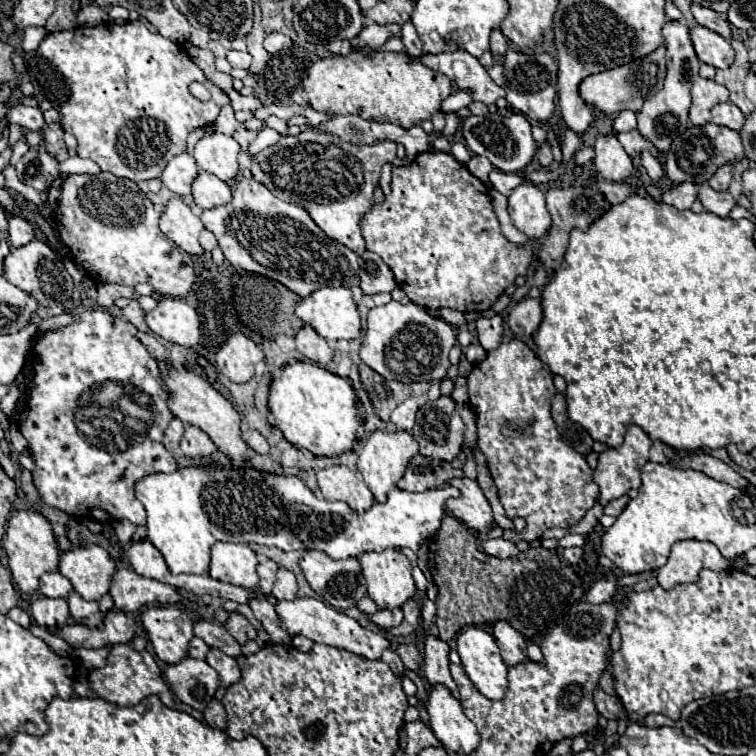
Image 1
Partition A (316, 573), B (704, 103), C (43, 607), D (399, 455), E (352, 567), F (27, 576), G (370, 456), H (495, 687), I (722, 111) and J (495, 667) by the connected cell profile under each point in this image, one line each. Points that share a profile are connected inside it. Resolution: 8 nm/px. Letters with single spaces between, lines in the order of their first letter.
A E
B
C
D G
F
H J
I

